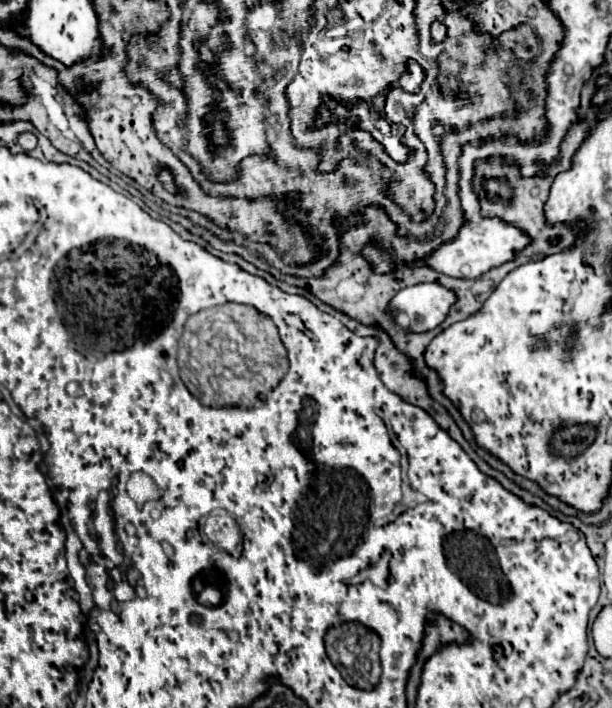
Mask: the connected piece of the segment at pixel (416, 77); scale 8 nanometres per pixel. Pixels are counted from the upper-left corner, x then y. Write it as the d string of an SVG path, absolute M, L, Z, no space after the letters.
M408 59L406 61L406 73L394 82L392 87L401 87L408 93L418 93L424 77L426 77L424 69L414 59Z

